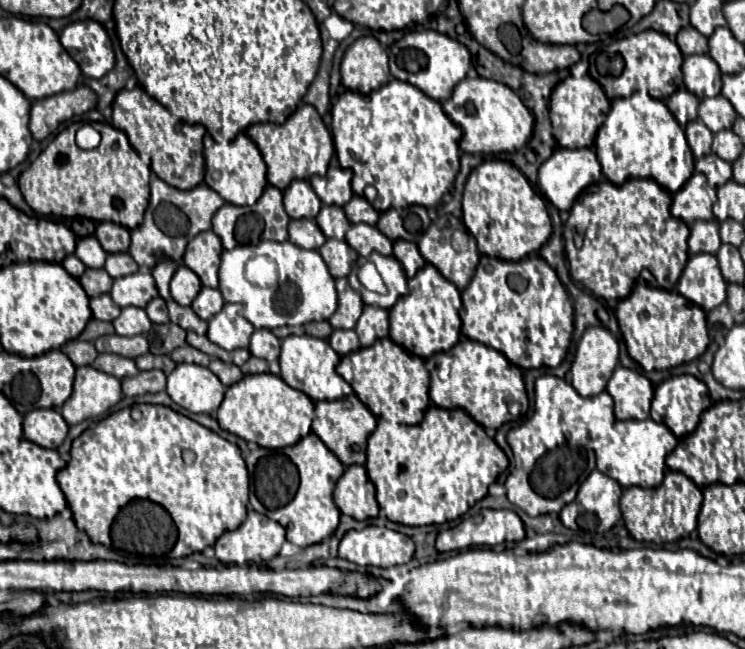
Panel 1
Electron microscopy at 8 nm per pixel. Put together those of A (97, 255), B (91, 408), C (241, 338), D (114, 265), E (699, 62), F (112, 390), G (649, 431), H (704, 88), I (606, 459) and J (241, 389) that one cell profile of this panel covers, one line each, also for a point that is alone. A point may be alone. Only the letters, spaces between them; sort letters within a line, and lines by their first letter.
A
B F
C
D
E H
G I
J

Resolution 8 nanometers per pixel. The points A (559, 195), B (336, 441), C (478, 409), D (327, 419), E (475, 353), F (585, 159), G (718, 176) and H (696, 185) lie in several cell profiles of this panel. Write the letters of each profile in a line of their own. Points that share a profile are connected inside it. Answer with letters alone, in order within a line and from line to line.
A F
B D
C E
G
H

